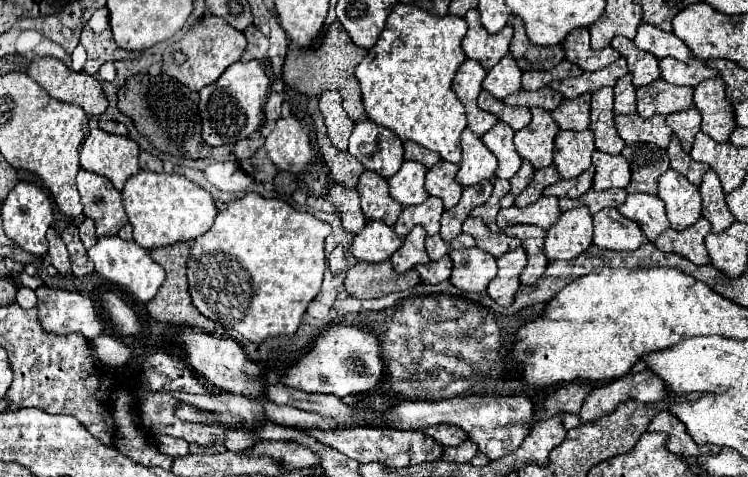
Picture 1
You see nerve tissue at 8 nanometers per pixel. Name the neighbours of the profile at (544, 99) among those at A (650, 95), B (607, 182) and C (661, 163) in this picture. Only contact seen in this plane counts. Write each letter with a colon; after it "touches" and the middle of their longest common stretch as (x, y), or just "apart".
A: apart
B: apart
C: apart

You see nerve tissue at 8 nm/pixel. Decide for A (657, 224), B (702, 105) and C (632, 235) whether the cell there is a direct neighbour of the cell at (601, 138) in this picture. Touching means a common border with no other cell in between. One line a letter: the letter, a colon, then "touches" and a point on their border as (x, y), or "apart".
A: apart
B: apart
C: apart

